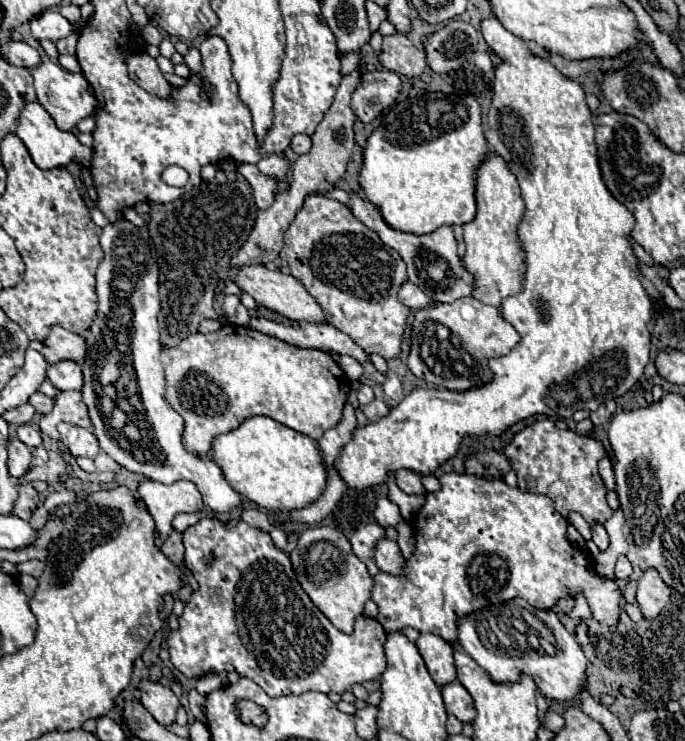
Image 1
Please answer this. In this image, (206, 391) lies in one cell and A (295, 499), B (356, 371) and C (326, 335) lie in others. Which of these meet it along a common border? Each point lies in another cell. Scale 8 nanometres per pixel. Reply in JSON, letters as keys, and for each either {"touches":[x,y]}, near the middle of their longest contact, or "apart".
{"A":{"touches":[265,416]},"B":{"touches":[345,373]},"C":{"touches":[285,341]}}

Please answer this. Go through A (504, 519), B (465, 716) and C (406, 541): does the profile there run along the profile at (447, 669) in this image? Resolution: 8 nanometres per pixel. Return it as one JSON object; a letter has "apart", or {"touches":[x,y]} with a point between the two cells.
{"A":{"touches":[441,638]},"B":{"touches":[448,682]},"C":"apart"}

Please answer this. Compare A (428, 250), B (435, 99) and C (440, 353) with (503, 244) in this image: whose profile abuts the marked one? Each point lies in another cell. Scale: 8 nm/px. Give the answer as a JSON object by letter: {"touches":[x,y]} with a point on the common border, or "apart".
{"A":{"touches":[470,273]},"B":{"touches":[475,190]},"C":{"touches":[484,302]}}

